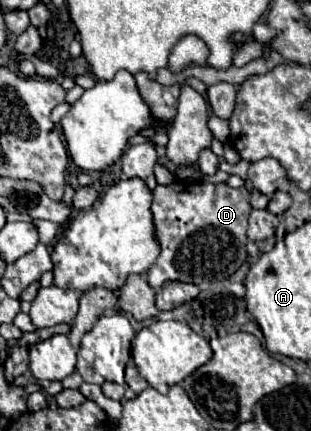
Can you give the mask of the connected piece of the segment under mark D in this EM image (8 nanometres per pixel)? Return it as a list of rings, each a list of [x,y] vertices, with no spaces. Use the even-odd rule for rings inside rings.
[[[180,181],[172,185],[156,185],[152,191],[152,221],[154,221],[154,237],[160,245],[160,253],[156,263],[148,269],[148,285],[158,291],[166,281],[182,281],[182,283],[196,283],[202,281],[224,281],[238,271],[238,267],[246,261],[246,229],[248,229],[248,215],[250,207],[250,193],[246,187],[232,189],[226,183],[198,183],[198,181]]]

